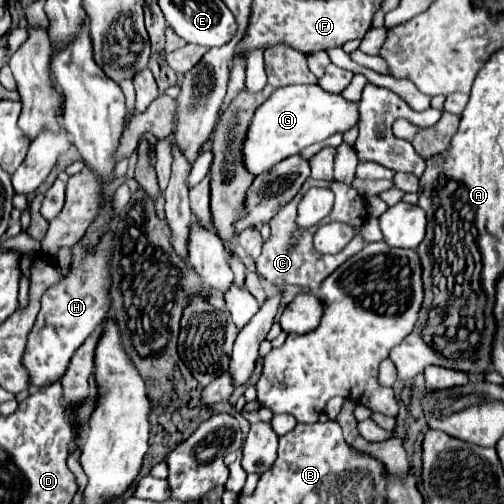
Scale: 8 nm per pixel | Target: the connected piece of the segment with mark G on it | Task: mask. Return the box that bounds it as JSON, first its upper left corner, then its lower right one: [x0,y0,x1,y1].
[244,84,358,176]

